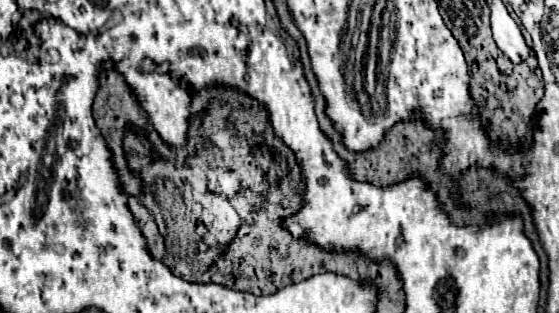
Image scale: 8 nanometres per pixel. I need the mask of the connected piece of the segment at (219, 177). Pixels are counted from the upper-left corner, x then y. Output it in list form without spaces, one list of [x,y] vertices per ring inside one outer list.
[[[224,171],[224,173],[216,173],[214,175],[214,189],[218,193],[224,195],[234,195],[238,191],[238,179],[232,171]]]

